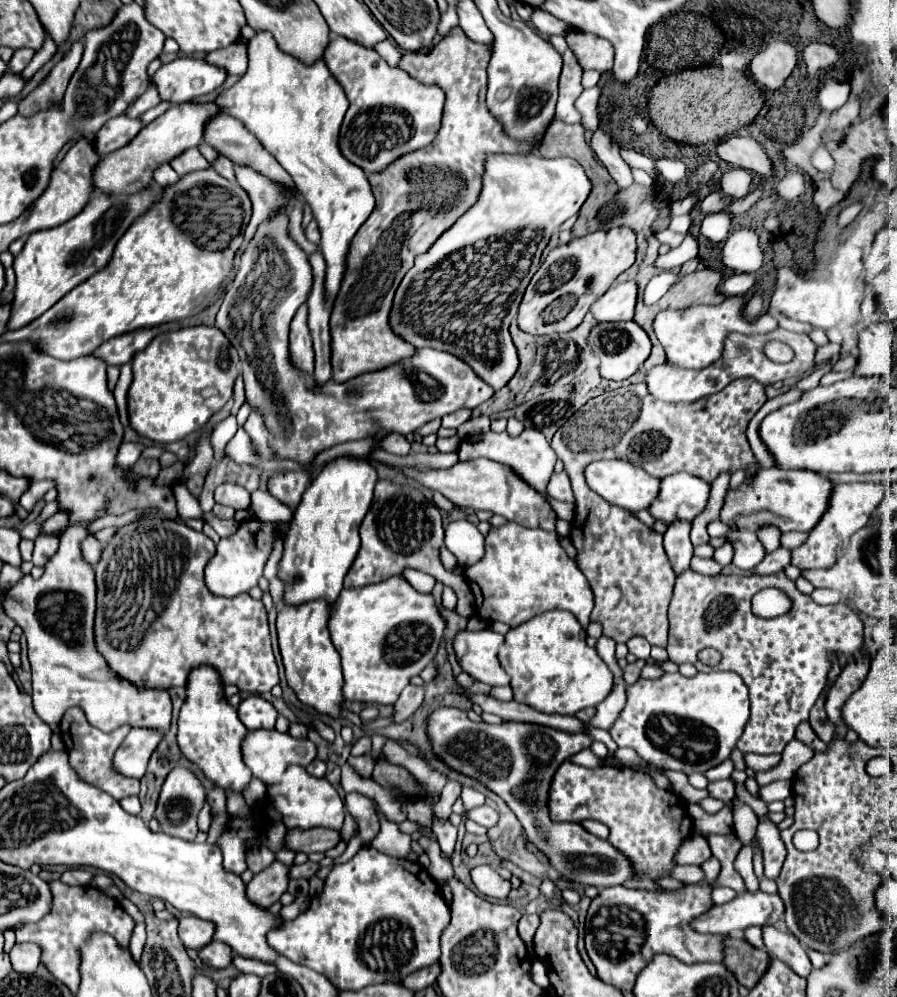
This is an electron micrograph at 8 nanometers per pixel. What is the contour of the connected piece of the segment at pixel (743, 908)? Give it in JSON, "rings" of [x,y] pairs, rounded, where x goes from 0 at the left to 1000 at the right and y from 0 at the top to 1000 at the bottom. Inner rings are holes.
{"rings":[[[828,895],[815,905],[804,907],[773,923],[773,931],[786,937],[815,937],[835,929],[866,927],[873,919],[875,909],[868,897],[855,895]]]}

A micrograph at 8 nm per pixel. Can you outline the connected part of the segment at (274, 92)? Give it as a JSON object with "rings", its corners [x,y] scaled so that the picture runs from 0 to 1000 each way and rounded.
{"rings":[[[287,32],[282,40],[278,40],[278,68],[271,78],[258,86],[255,90],[246,92],[240,100],[246,108],[251,108],[258,116],[266,118],[275,130],[311,160],[311,164],[324,175],[331,191],[340,199],[340,203],[349,209],[349,217],[356,225],[358,233],[358,253],[365,263],[362,271],[362,299],[367,305],[376,299],[380,289],[380,281],[387,269],[387,253],[394,237],[411,219],[418,209],[418,199],[414,193],[414,185],[402,169],[391,164],[382,158],[378,150],[378,128],[382,116],[387,112],[387,96],[378,82],[369,76],[367,68],[360,60],[353,60],[349,66],[336,64],[331,58],[315,54],[304,36],[300,32]]]}

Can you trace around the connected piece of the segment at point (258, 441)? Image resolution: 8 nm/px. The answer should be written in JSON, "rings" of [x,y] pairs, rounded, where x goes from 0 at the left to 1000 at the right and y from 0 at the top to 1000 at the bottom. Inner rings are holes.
{"rings":[[[280,413],[271,429],[273,429],[273,433],[280,437],[287,453],[289,453],[293,459],[300,459],[300,447],[298,447],[298,443],[300,443],[300,433],[298,433],[291,417],[289,417],[287,413]]]}

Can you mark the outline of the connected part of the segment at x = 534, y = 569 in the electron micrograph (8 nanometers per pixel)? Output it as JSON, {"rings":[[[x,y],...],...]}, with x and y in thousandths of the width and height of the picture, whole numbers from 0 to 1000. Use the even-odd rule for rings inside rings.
{"rings":[[[576,524],[547,530],[541,540],[541,558],[532,566],[518,570],[516,578],[530,598],[532,616],[538,622],[579,628],[603,614],[632,612],[650,630],[657,626],[657,616],[661,612],[659,588],[641,562],[630,556],[621,534],[592,532]]]}

